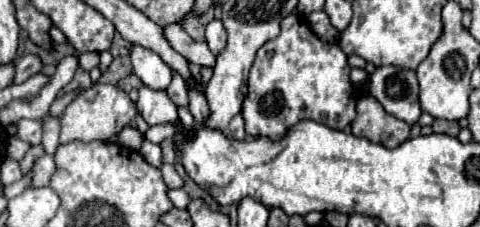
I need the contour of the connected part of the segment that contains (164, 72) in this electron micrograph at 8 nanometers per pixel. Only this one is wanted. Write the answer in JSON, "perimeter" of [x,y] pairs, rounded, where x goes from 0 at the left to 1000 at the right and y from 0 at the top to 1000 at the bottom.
{"perimeter":[[[275,194],[271,203],[271,264],[275,264],[279,326],[296,352],[300,379],[321,388],[321,396],[350,388],[350,370],[358,352],[358,308],[321,220],[296,211],[292,194]]]}

